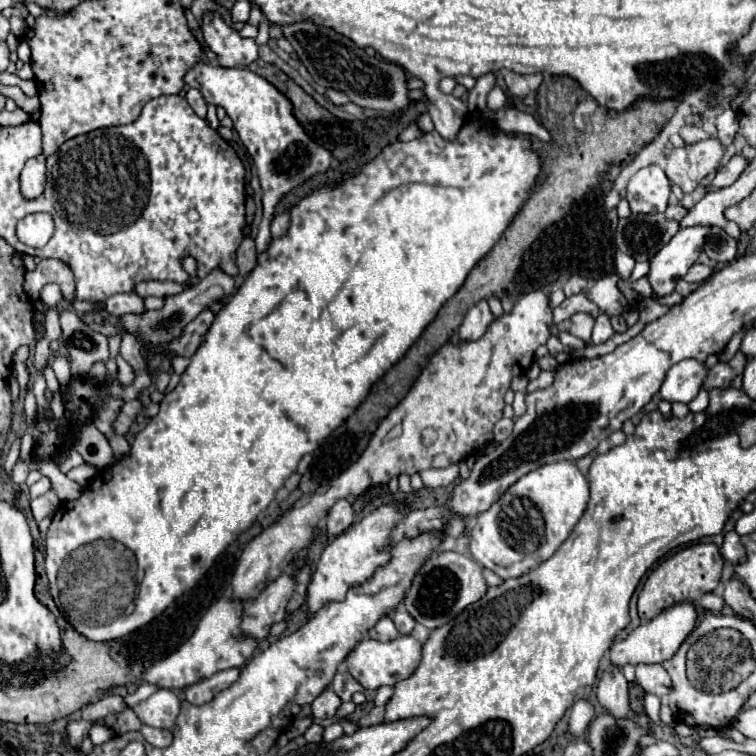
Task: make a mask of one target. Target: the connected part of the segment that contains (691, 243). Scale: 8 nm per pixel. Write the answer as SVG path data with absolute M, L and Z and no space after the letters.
M708 226L682 228L652 260L648 280L658 296L674 292L678 278L682 278L688 268L698 260L704 244Z

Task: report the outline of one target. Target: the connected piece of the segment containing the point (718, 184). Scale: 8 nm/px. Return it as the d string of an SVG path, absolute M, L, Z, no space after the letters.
M732 156L732 160L716 172L716 176L710 182L710 188L726 188L734 184L746 166L748 162L742 156Z

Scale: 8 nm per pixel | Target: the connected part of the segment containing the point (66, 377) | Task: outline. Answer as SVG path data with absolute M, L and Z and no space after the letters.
M56 354L54 360L52 360L52 368L56 372L56 378L58 378L60 386L66 388L66 384L70 382L70 376L72 376L70 374L70 362L68 362L68 358L62 356L62 354Z

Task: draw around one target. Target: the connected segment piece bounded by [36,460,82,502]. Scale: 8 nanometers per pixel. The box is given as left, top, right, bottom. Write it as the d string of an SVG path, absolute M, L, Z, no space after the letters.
M54 460L36 462L36 464L38 464L38 470L40 470L44 476L50 478L52 488L54 488L54 492L58 494L58 498L60 498L62 502L70 502L70 500L76 500L76 498L80 496L82 486L76 484L76 482L72 482L66 474L62 474L62 472L56 468Z

